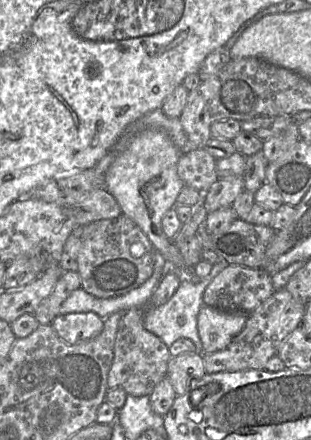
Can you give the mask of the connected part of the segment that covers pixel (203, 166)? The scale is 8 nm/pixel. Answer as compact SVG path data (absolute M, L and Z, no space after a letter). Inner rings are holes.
M203 148L182 153L177 163L177 174L184 186L202 193L206 193L219 179L216 173L216 159Z

